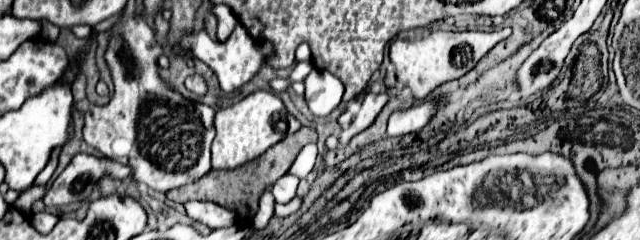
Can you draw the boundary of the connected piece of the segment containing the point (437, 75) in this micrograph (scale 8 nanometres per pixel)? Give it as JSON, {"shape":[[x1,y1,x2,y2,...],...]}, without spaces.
{"shape":[[511,27,497,29,491,33,483,31,461,31,461,33,445,33,445,31,433,31,429,37,423,37,421,41,401,41,395,39,389,49,389,59,393,61,397,69,397,81,407,85,413,91,413,97,417,101,423,101,433,89,439,85,459,79,465,73,469,73,481,57,485,57,499,41,507,39,511,35]]}

